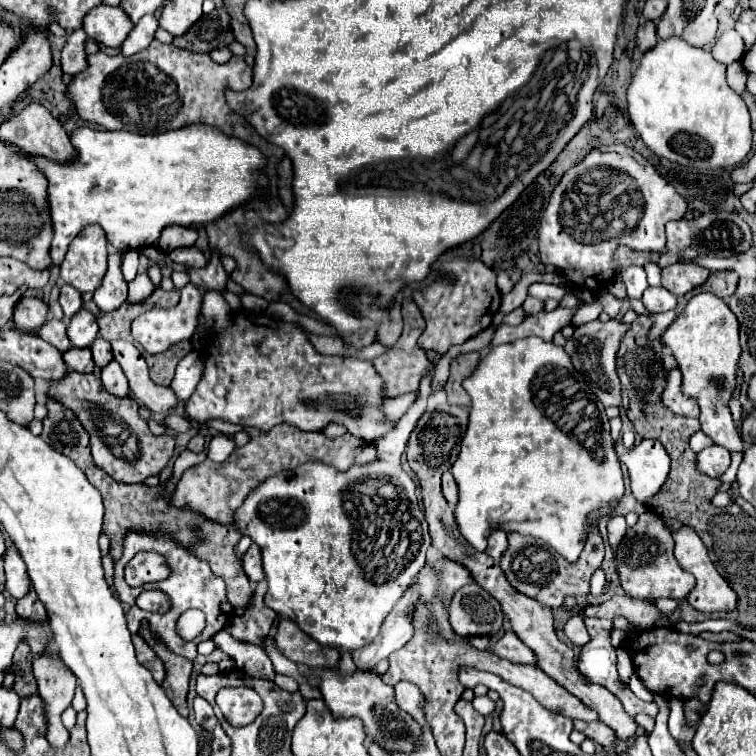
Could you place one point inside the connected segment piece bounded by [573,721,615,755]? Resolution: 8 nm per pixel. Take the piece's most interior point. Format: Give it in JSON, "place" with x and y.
{"place":[599,732]}

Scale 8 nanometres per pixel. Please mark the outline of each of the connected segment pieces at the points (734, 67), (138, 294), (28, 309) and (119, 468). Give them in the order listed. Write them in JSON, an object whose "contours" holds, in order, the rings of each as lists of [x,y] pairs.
{"contours":[[[[733,61],[731,65],[727,65],[727,83],[733,91],[743,93],[745,91],[745,81],[747,81],[747,73],[743,73],[743,63]]],[[[137,275],[129,283],[129,301],[131,303],[139,303],[139,301],[147,299],[153,291],[155,291],[155,285],[151,283],[151,279],[147,275]]],[[[23,297],[15,307],[15,327],[21,331],[39,329],[47,319],[47,305],[37,297]]],[[[69,373],[61,381],[53,381],[49,395],[71,409],[91,437],[91,453],[95,463],[115,481],[143,483],[151,475],[159,475],[175,449],[175,439],[155,437],[147,423],[139,417],[139,403],[131,397],[115,397],[103,389],[103,383],[93,373]]]]}

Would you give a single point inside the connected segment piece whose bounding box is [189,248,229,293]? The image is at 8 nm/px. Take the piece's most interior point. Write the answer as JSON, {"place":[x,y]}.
{"place":[213,278]}

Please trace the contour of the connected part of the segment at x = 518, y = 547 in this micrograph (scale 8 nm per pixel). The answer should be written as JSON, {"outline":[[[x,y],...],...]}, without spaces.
{"outline":[[[591,525],[585,549],[579,555],[579,561],[575,561],[575,563],[569,563],[555,549],[551,549],[551,545],[547,545],[545,541],[539,541],[535,537],[527,537],[527,535],[519,535],[519,533],[509,533],[507,537],[509,537],[509,547],[503,553],[499,565],[501,565],[507,581],[519,593],[523,593],[531,599],[537,599],[543,605],[549,605],[551,609],[561,607],[565,597],[569,597],[569,595],[579,597],[579,595],[589,593],[589,579],[591,579],[593,571],[601,565],[603,549],[605,549],[597,525]]]}

